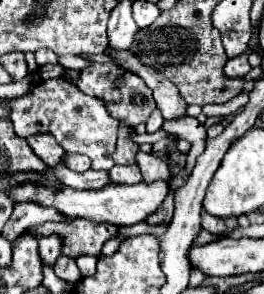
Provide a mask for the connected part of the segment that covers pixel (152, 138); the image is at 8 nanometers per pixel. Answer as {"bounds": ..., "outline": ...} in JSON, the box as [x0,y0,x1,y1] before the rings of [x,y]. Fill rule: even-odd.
{"bounds":[132,129,169,144],"outline":[[[160,129],[152,134],[144,133],[142,135],[138,135],[135,132],[132,132],[132,140],[134,140],[134,142],[138,144],[143,144],[143,143],[153,144],[167,136],[169,136],[169,133],[164,131],[163,129]]]}

